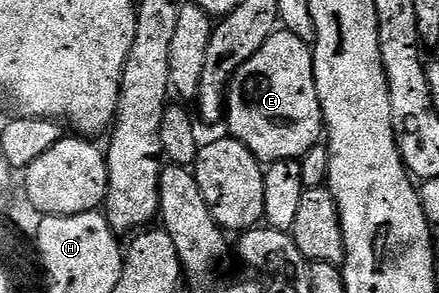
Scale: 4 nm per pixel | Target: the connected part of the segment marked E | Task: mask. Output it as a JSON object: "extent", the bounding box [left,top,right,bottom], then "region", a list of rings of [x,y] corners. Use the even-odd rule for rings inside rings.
{"extent":[226,30,325,162],"region":[[[277,30],[264,46],[236,72],[228,85],[226,125],[231,139],[240,140],[261,162],[299,161],[325,135],[324,111],[318,98],[314,78],[312,48],[302,38],[285,30]]]}

